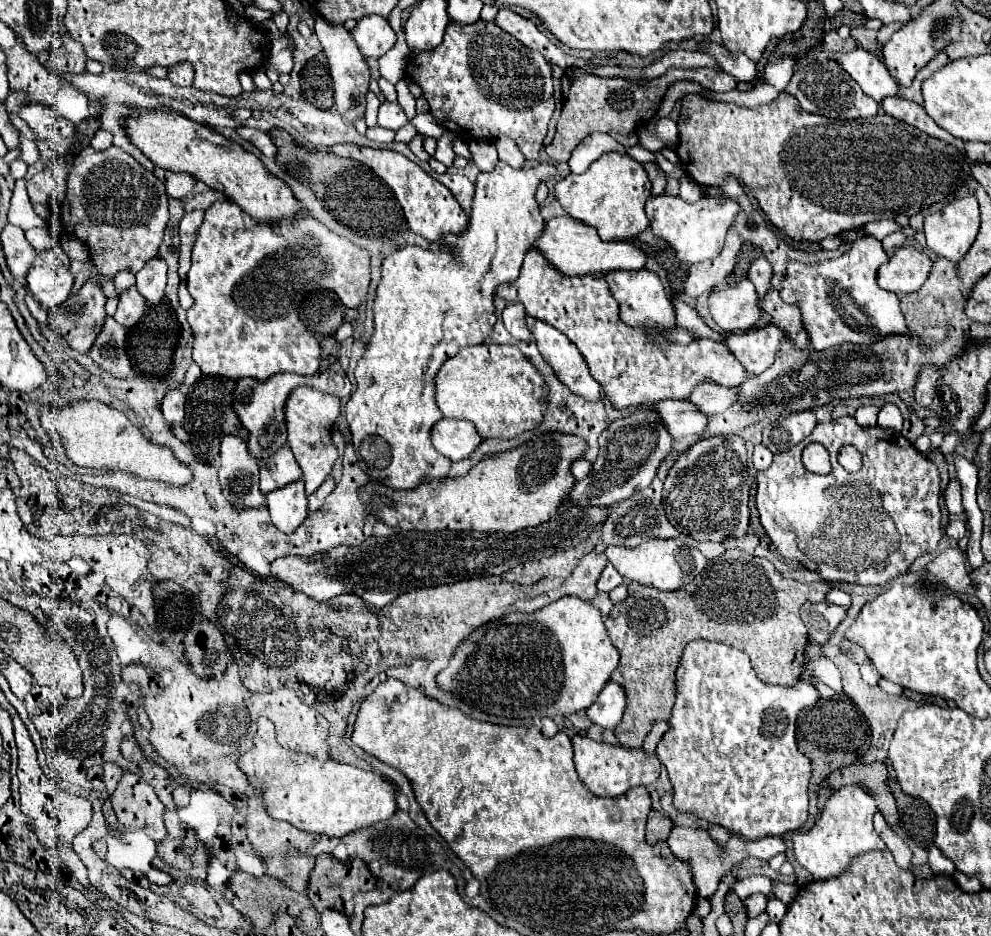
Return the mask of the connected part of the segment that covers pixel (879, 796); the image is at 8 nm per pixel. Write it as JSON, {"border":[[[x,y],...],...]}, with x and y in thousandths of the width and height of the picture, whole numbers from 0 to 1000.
{"border":[[[862,815],[840,824],[840,828],[834,832],[834,839],[838,843],[848,843],[858,837],[868,839],[872,845],[880,847],[886,858],[886,866],[892,871],[896,881],[902,881],[906,877],[904,856],[896,841],[896,822],[892,815]]]}

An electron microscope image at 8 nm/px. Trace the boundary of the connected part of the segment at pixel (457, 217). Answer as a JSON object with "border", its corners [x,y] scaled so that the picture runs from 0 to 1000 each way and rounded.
{"border":[[[341,153],[329,159],[335,161],[341,168],[353,168],[367,176],[371,176],[400,208],[404,215],[410,236],[414,245],[426,253],[430,253],[436,260],[444,260],[444,253],[448,249],[466,249],[472,240],[472,230],[462,221],[460,213],[454,208],[454,204],[440,191],[436,191],[430,183],[426,183],[420,174],[416,174],[412,168],[394,161],[394,159],[373,159],[373,157],[361,157],[355,153]]]}

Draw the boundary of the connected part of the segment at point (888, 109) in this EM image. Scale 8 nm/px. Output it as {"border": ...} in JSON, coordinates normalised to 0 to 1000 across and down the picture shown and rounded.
{"border":[[[896,104],[888,112],[890,112],[890,119],[892,121],[896,121],[896,123],[900,123],[900,125],[904,125],[904,127],[920,134],[920,136],[926,136],[928,140],[934,140],[936,144],[940,144],[945,149],[951,149],[955,153],[961,153],[969,161],[973,161],[973,151],[963,149],[961,144],[957,144],[957,140],[945,136],[945,131],[940,131],[940,127],[936,127],[936,121],[932,119],[930,112],[924,112],[920,108],[910,106],[910,104]]]}

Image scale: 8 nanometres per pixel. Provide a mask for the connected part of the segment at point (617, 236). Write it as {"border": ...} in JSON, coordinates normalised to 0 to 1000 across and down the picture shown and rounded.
{"border":[[[609,163],[591,185],[573,187],[559,196],[559,208],[567,223],[585,238],[599,243],[607,257],[632,257],[654,243],[650,217],[656,210],[656,193],[644,172],[626,163]]]}

